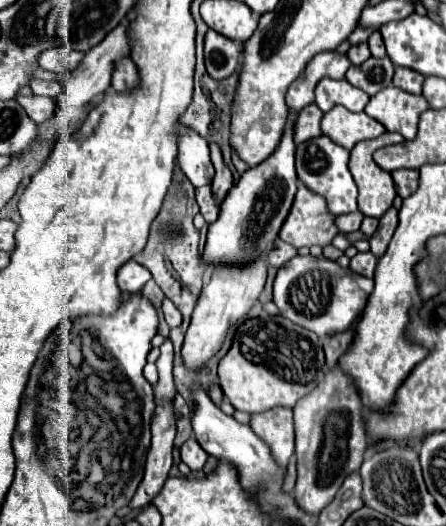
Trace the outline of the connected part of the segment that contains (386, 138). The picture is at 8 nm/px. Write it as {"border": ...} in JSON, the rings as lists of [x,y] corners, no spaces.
{"border":[[[385,131],[377,139],[361,141],[351,149],[349,159],[349,171],[357,183],[359,189],[359,211],[369,217],[381,217],[395,199],[395,185],[391,179],[391,173],[383,171],[375,161],[373,153],[379,147],[401,143],[403,137],[399,133]]]}

